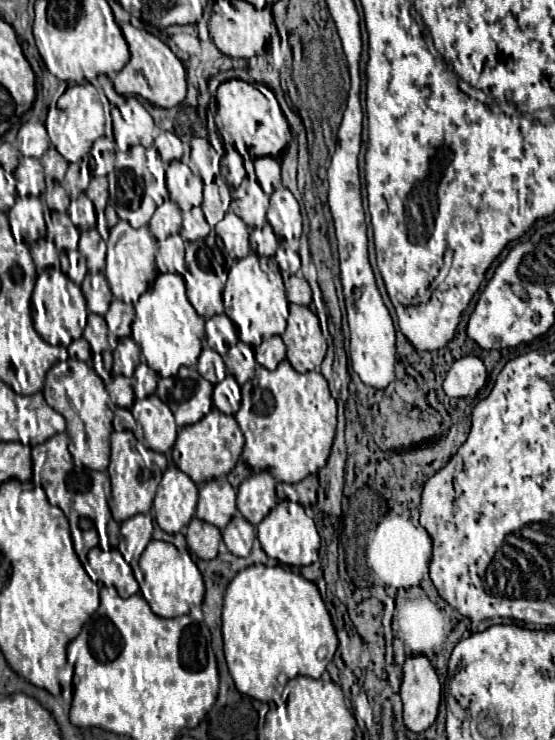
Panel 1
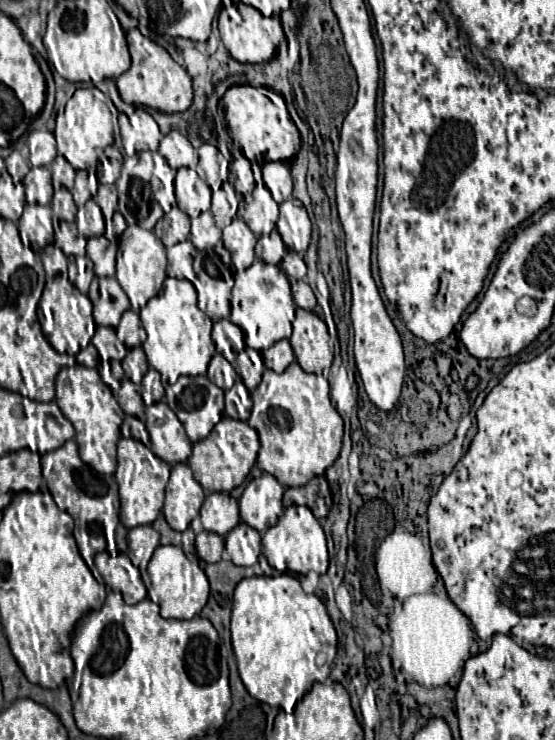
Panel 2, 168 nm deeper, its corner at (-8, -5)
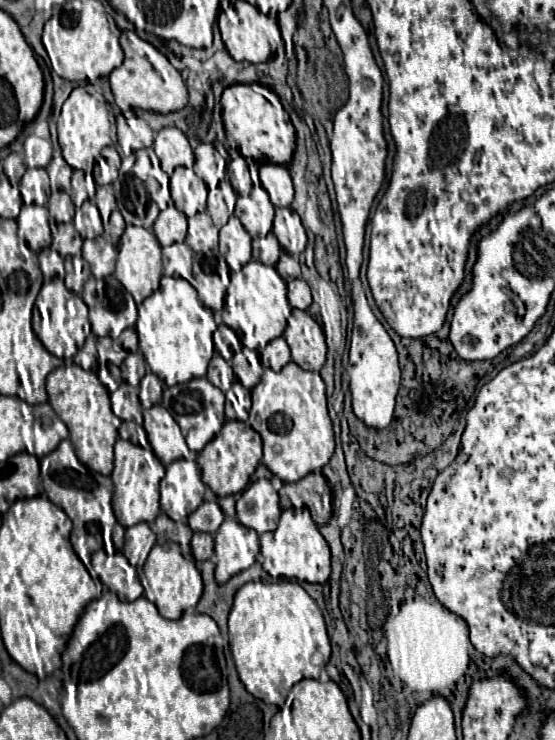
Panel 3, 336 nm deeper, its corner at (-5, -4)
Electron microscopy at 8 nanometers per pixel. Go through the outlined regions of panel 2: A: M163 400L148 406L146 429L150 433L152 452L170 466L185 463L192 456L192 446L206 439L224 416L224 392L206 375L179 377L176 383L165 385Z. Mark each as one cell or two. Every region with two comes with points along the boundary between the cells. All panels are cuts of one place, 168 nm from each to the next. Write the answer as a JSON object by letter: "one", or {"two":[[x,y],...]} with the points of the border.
{"A":{"two":[[164,399],[164,402],[179,420],[185,435],[193,443]]}}

